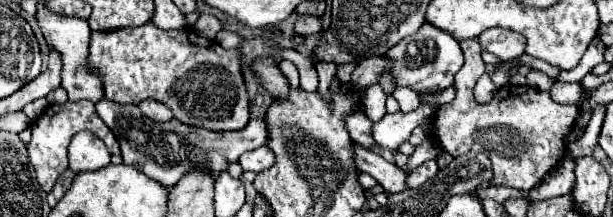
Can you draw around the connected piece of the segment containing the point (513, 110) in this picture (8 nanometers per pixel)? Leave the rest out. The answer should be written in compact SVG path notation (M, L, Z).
M477 39L461 41L465 53L465 65L455 75L457 97L449 105L441 105L435 123L435 137L447 153L459 157L467 151L483 151L493 163L493 187L507 185L515 189L533 189L541 179L561 163L567 151L567 135L571 133L577 117L577 105L553 103L547 91L533 87L501 87L497 97L487 105L475 103L474 87L485 73L481 45Z

